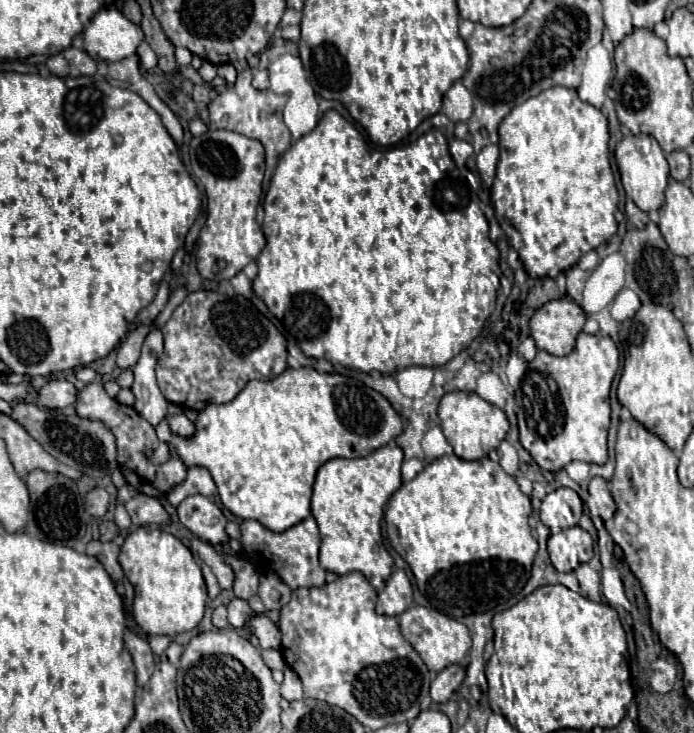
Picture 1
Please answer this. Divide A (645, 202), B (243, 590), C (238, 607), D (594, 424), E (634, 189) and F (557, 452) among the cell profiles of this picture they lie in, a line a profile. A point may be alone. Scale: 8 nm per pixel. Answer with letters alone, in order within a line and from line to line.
A E
B
C
D F

